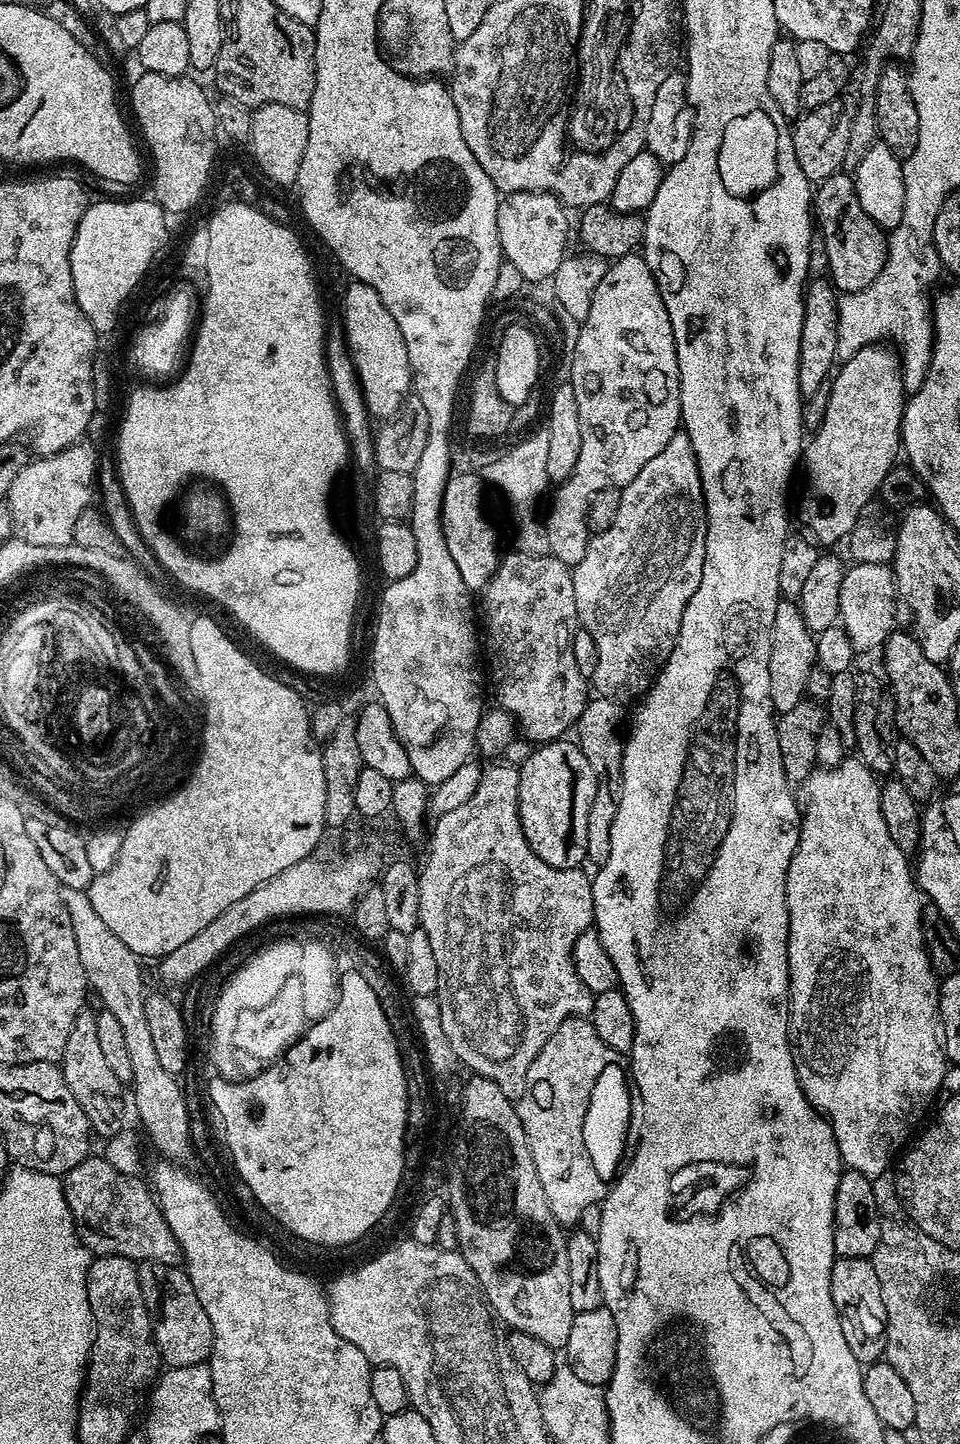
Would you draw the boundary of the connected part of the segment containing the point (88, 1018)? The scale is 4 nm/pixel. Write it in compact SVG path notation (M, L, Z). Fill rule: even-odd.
M81 1010L78 1018L74 1018L74 1026L70 1026L70 1038L66 1038L66 1050L58 1064L64 1073L66 1086L70 1086L70 1094L78 1098L78 1106L82 1106L86 1114L89 1129L95 1135L97 1132L101 1138L109 1138L118 1134L125 1123L123 1120L126 1088L106 1063L106 1057L98 1043L96 1012L88 1011Z

